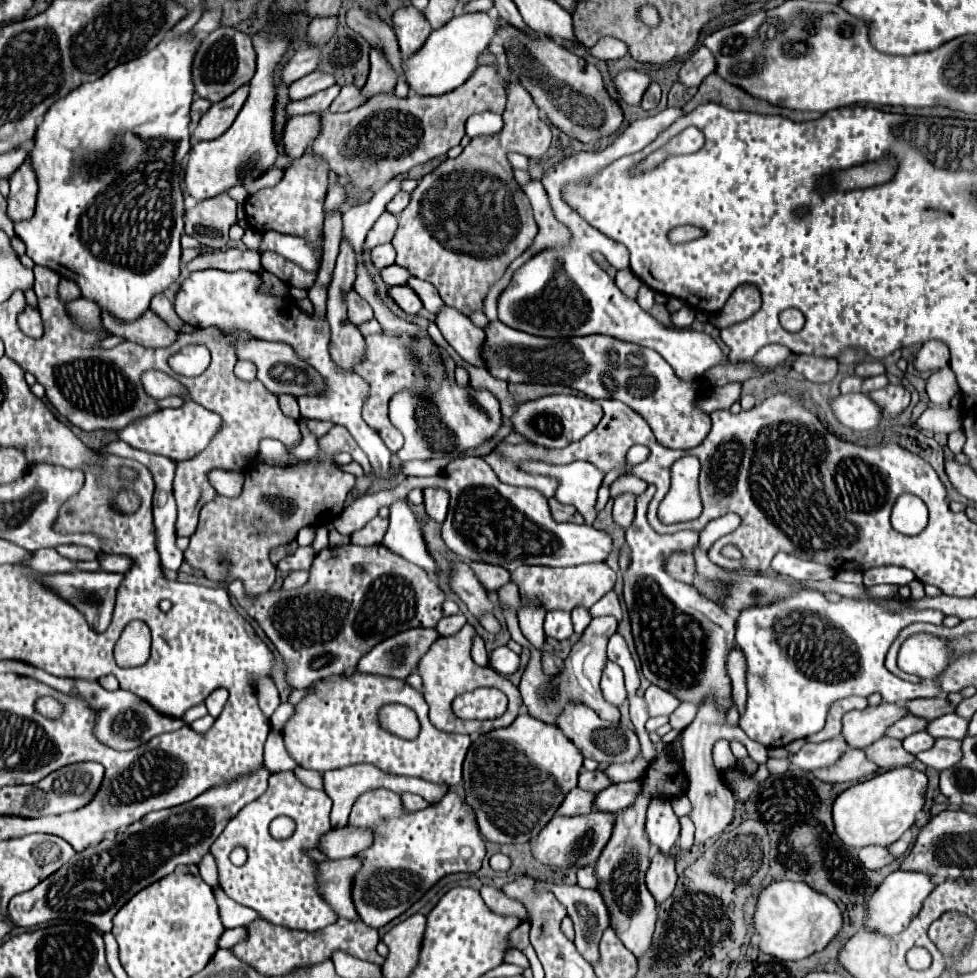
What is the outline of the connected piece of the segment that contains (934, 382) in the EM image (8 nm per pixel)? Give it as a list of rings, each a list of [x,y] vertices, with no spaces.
[[[949,366],[933,372],[927,380],[927,394],[931,396],[933,404],[937,406],[949,406],[951,400],[955,398],[955,392],[959,392],[955,374],[951,372]]]

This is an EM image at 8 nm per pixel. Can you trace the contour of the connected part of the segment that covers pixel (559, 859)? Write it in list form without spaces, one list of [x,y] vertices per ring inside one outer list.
[[[589,812],[587,816],[559,816],[555,814],[551,822],[539,832],[537,840],[531,844],[533,856],[551,866],[559,868],[583,868],[587,864],[593,864],[599,858],[599,852],[605,848],[607,840],[611,838],[611,828],[615,826],[615,816],[613,812]]]

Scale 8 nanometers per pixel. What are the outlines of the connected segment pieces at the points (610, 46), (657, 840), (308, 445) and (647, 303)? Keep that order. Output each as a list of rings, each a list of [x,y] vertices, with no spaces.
[[[601,38],[593,48],[591,48],[591,54],[595,58],[601,58],[601,60],[619,60],[623,56],[627,56],[627,44],[623,44],[621,40],[617,38]]]
[[[655,798],[647,808],[645,832],[649,842],[659,848],[659,852],[669,854],[679,840],[679,818],[671,810],[671,800]]]
[[[299,418],[299,428],[301,428],[301,434],[303,434],[303,440],[299,446],[295,446],[293,450],[289,450],[293,456],[301,458],[301,460],[311,460],[315,458],[315,454],[319,454],[319,444],[317,444],[317,436],[307,428],[307,422],[305,418]]]
[[[645,284],[639,288],[639,298],[637,298],[637,302],[639,302],[639,304],[641,304],[641,306],[647,310],[647,312],[649,312],[649,310],[653,308],[653,304],[655,304],[653,294],[655,294],[655,292],[653,292],[651,288],[647,288]]]

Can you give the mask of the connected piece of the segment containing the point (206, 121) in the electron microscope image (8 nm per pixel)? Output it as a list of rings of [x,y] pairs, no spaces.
[[[245,84],[243,88],[239,88],[237,92],[227,96],[227,100],[213,104],[207,110],[207,114],[199,120],[197,128],[193,130],[193,136],[197,140],[213,140],[219,134],[225,134],[231,128],[231,124],[235,122],[241,106],[245,104],[247,94],[249,94],[249,86]]]

